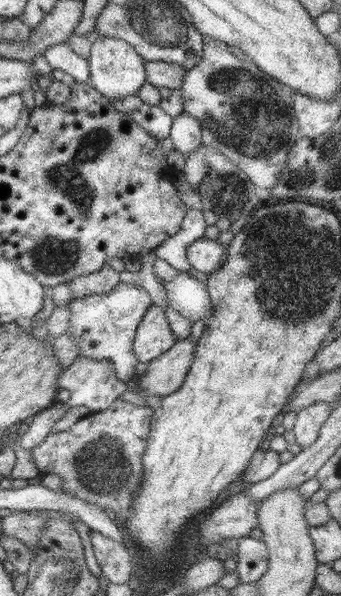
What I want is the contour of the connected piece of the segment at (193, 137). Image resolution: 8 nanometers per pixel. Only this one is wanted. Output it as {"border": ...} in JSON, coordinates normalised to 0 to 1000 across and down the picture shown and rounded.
{"border":[[[534,188],[513,196],[496,232],[513,250],[551,262],[592,242],[589,206],[572,196],[554,196],[548,190]]]}

